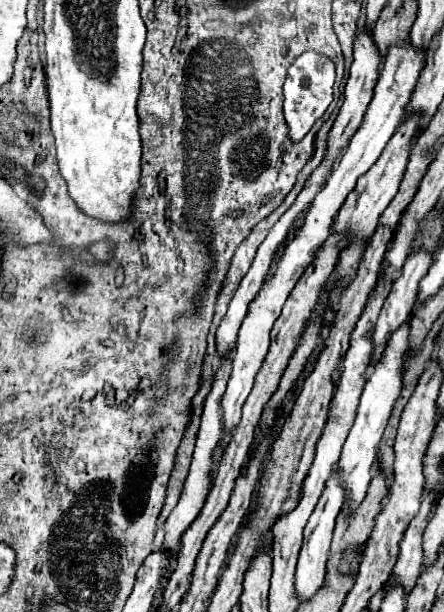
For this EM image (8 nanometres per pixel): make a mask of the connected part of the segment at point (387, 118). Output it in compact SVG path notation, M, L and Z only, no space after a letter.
M407 40L405 44L393 44L391 50L387 50L385 62L381 66L381 76L379 76L379 82L375 86L373 100L367 106L367 112L363 116L361 126L351 136L347 148L343 150L343 156L339 158L339 162L331 170L331 176L327 178L325 188L315 196L315 200L313 200L313 204L311 204L311 208L307 212L307 218L303 220L303 226L299 226L299 230L295 232L295 238L285 246L285 252L283 252L281 260L277 262L275 270L271 272L271 276L267 276L267 280L265 280L263 288L259 290L259 294L251 300L249 312L247 312L247 316L245 316L245 320L243 320L243 324L239 328L239 340L237 340L237 348L235 348L235 354L233 354L233 372L231 372L231 378L229 378L229 384L227 384L227 392L223 396L225 438L219 444L219 448L215 450L215 456L213 456L215 466L221 462L223 448L227 444L227 438L231 436L231 426L235 426L235 422L239 422L243 402L247 400L247 396L251 392L251 386L253 386L253 380L255 380L255 374L259 372L259 366L263 364L263 358L265 358L265 354L269 350L271 326L279 318L281 308L283 308L287 296L291 294L295 282L301 278L303 270L311 264L315 252L325 242L327 234L331 234L333 218L337 216L339 208L343 206L347 194L355 188L355 182L359 180L359 176L363 176L371 168L371 164L379 158L379 154L383 152L383 146L389 142L391 134L397 130L399 122L403 120L403 110L407 108L407 104L411 100L415 82L417 82L423 66L425 66L425 54L415 50L411 40Z

